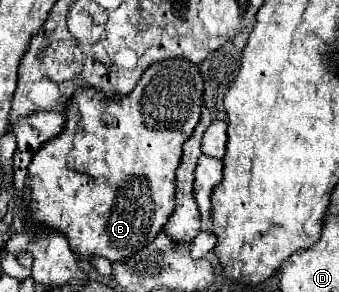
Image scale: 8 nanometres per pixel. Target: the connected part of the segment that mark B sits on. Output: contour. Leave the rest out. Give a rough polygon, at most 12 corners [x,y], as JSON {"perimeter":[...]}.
{"perimeter":[[185,59],[79,89],[33,157],[29,225],[125,261],[175,209],[201,115]]}

